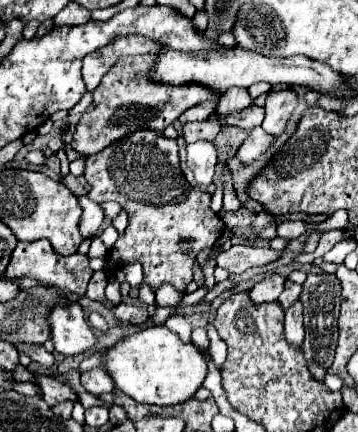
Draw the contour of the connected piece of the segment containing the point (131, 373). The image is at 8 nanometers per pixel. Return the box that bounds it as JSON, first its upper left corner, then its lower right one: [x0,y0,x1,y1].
[101,326,207,406]

